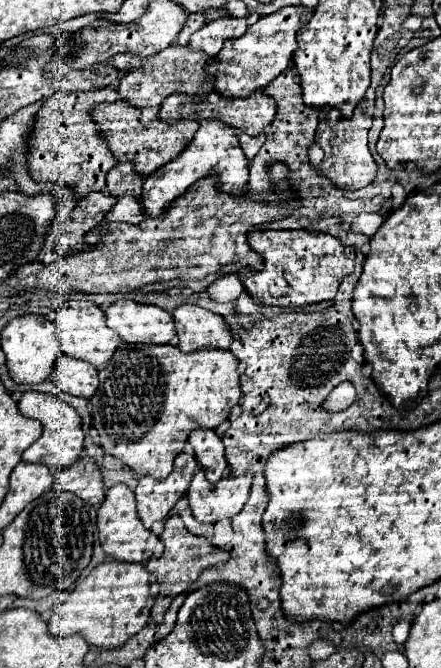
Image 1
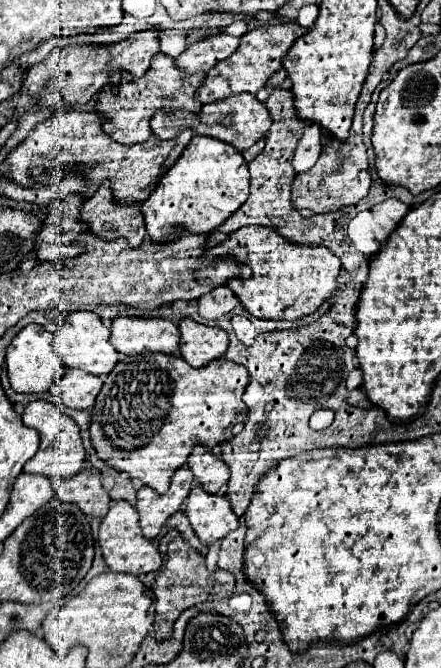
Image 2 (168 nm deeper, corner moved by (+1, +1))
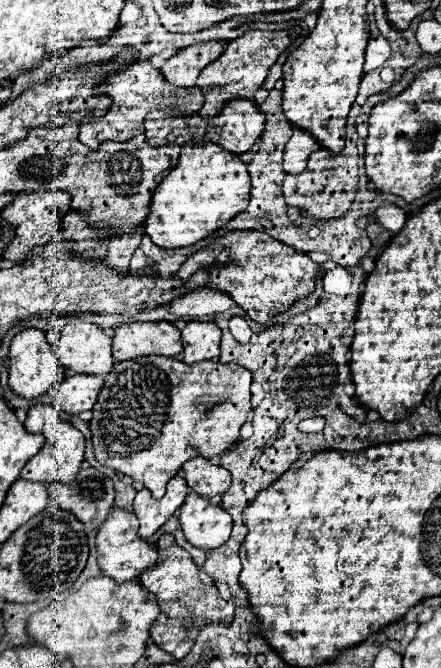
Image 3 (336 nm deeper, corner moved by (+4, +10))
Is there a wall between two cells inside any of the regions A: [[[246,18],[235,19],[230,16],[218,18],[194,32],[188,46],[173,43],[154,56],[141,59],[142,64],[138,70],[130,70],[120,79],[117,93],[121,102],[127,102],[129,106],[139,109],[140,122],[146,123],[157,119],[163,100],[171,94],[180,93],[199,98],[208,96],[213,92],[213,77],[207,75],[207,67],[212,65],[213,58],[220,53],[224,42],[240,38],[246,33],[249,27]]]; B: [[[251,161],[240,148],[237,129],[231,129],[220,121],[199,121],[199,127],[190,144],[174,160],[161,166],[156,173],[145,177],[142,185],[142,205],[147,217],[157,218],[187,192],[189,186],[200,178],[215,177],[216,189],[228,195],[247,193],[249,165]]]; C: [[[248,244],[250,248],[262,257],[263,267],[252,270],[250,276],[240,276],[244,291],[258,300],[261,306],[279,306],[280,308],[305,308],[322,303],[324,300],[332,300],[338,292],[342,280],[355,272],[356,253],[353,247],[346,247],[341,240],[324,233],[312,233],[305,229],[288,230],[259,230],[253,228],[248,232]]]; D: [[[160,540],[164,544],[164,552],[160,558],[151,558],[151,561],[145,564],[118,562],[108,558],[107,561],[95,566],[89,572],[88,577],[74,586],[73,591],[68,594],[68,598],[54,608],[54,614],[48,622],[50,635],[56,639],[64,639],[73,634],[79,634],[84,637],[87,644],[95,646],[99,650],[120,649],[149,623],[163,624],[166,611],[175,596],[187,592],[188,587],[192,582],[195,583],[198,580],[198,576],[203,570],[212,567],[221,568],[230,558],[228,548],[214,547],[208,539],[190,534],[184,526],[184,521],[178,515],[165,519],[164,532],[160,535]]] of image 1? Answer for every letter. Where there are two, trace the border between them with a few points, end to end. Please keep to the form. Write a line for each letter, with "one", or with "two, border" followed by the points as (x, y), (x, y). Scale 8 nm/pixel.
A: two, border (189, 44), (193, 50), (205, 53), (212, 59)
B: one
C: one
D: two, border (144, 564), (155, 578), (160, 590), (150, 611), (150, 619), (152, 621)

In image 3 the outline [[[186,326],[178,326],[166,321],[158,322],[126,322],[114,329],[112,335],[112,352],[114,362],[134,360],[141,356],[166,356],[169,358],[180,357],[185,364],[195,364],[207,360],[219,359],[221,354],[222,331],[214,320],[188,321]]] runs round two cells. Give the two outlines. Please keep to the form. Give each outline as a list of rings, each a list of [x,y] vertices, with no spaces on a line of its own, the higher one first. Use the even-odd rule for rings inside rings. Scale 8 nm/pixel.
[[[214,320],[188,321],[180,326],[183,350],[180,358],[185,364],[219,359],[222,331]]]
[[[166,321],[158,322],[126,322],[114,329],[112,335],[112,352],[114,362],[120,363],[126,360],[134,360],[141,356],[166,356],[169,358],[180,357],[183,350],[181,329],[178,324]]]

